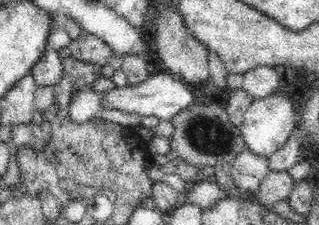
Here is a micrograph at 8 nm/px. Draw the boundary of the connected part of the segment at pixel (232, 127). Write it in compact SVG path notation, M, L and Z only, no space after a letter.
M192 102L188 107L179 111L171 117L173 129L166 132L170 139L170 149L174 151L180 159L184 159L188 165L196 167L210 165L223 166L224 163L234 161L234 158L246 146L240 133L238 125L230 120L222 102L218 105L208 103L208 105L198 105Z

